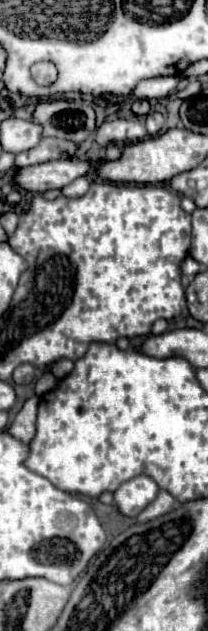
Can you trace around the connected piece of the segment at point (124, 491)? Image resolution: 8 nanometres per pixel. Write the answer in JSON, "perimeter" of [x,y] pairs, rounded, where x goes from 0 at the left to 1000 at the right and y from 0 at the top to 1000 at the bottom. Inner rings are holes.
{"perimeter":[[[668,753],[601,762],[553,778],[553,797],[591,816],[659,819],[755,788],[755,778],[764,772],[755,765],[736,765],[736,759],[716,759],[707,753]]]}

